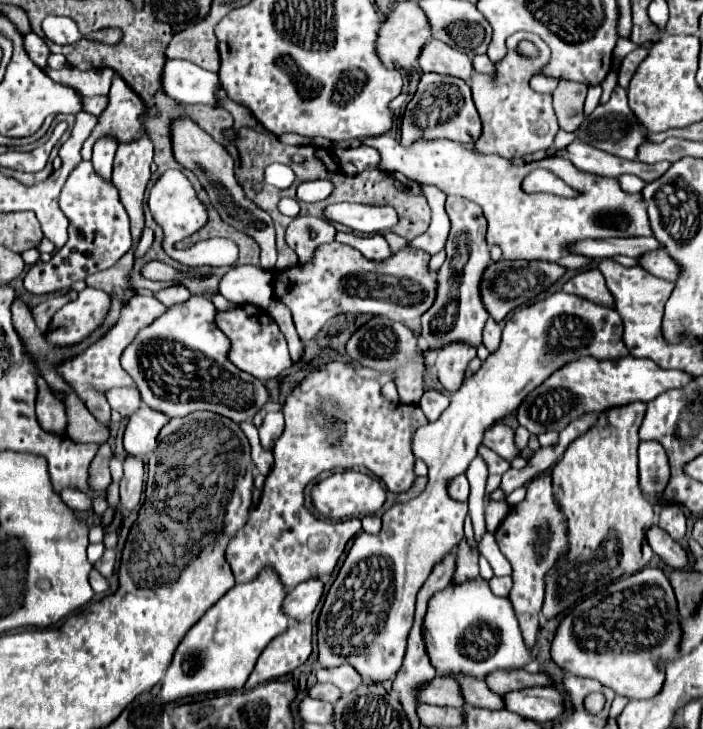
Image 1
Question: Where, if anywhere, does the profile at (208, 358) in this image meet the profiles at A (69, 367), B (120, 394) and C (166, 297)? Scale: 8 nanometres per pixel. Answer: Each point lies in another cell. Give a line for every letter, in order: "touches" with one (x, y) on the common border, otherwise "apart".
A: touches (131, 342)
B: touches (139, 393)
C: touches (180, 302)

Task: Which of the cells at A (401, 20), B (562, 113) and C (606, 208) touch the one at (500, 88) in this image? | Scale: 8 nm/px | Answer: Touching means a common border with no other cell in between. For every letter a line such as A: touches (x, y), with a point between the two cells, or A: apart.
A: apart
B: touches (555, 116)
C: touches (492, 153)

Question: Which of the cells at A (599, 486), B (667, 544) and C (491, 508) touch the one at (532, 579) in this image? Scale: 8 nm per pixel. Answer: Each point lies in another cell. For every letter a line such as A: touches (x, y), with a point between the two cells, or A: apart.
A: touches (554, 493)
B: apart
C: touches (502, 521)

